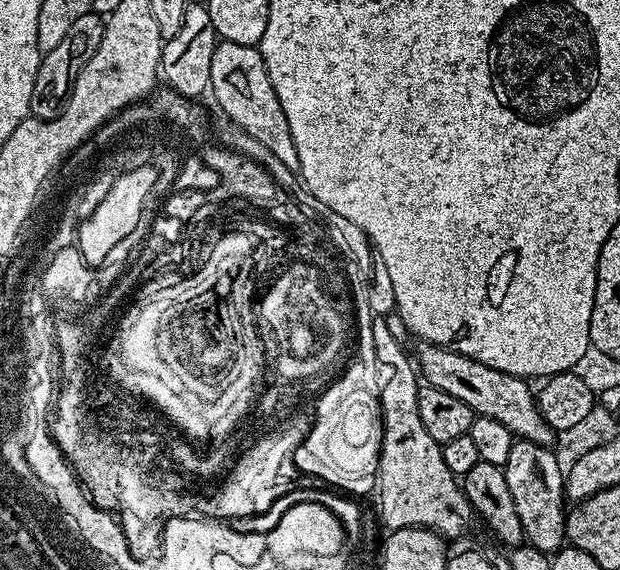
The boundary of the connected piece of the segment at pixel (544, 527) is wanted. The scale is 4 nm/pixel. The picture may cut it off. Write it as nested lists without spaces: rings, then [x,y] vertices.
[[[517,443],[502,467],[506,474],[506,486],[510,486],[510,494],[514,494],[514,506],[518,506],[518,518],[524,527],[527,543],[545,554],[555,554],[566,544],[566,476],[563,471],[540,468],[536,461],[536,452],[537,445]]]

